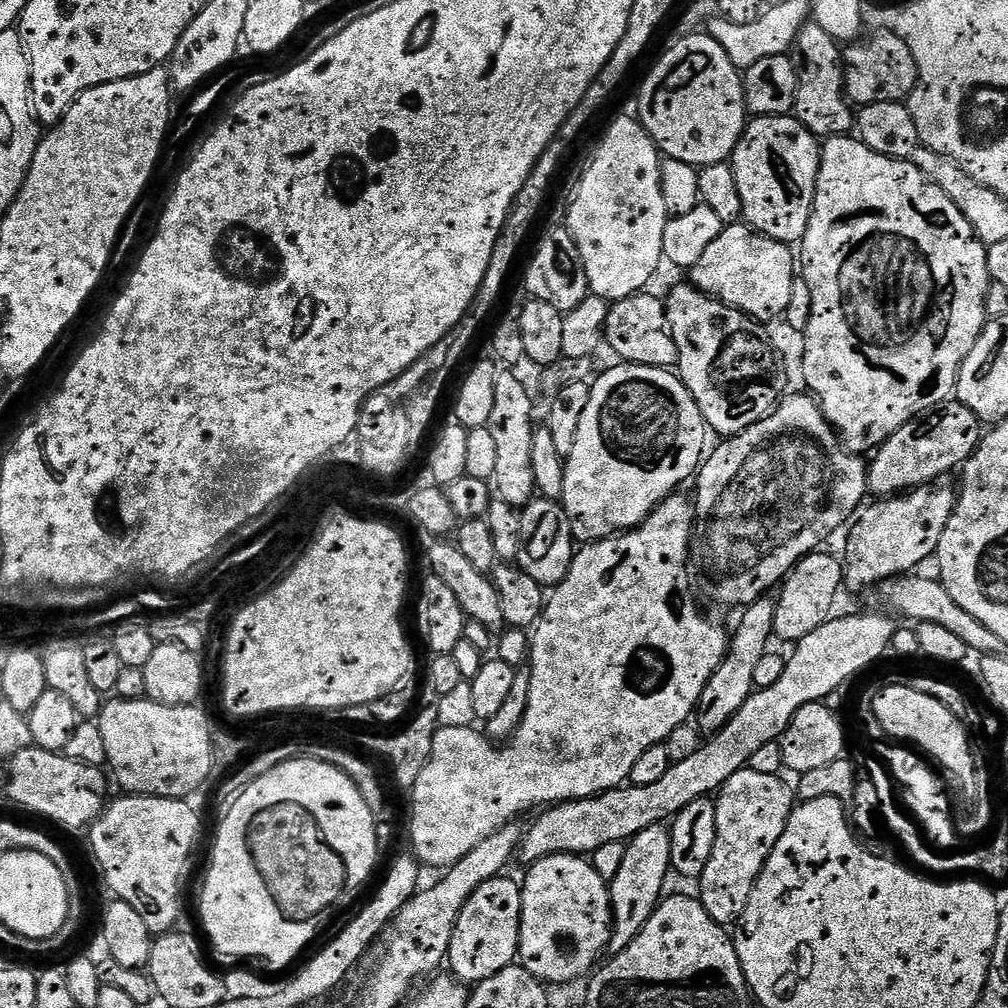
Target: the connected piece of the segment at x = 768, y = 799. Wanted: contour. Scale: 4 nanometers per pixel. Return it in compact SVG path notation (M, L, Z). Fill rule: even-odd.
M747 767L720 787L715 802L718 826L714 854L710 854L710 862L706 862L706 870L700 875L698 899L714 922L732 926L746 910L756 880L786 830L794 807L794 792L788 789L784 778L758 774L758 770Z

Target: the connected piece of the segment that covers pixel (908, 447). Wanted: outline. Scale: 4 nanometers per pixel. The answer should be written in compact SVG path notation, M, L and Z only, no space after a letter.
M945 402L923 419L912 420L875 449L868 464L869 493L876 498L891 498L939 481L947 472L955 473L980 445L980 428L982 422L974 410L959 402Z

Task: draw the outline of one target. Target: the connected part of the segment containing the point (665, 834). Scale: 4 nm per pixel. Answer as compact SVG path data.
M667 823L646 826L626 844L626 858L610 882L612 893L612 942L613 953L619 954L638 938L646 922L654 914L666 892L672 866L672 834Z

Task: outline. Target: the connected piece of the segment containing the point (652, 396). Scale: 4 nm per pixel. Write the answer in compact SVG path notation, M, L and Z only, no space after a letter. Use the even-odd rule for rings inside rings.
M617 363L617 368L608 368L591 381L592 393L590 402L586 402L586 410L582 410L582 422L578 422L578 434L574 434L574 450L564 461L564 495L562 505L570 522L572 539L581 545L591 544L597 540L607 540L610 536L623 534L629 528L637 528L644 519L659 506L662 501L677 491L679 484L684 484L697 475L702 461L706 456L704 439L710 436L709 429L704 423L700 408L694 402L690 390L680 381L675 371L666 368L651 368L645 364Z

